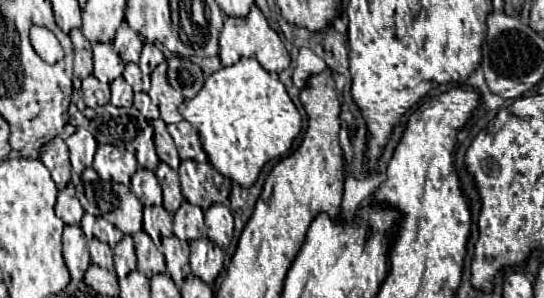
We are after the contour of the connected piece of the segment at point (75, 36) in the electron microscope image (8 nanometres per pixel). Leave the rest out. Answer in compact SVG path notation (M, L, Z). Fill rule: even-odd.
M74 28L70 32L70 40L72 40L72 46L74 46L74 77L73 88L76 90L81 89L81 79L86 78L92 74L92 44L84 38L84 34Z

